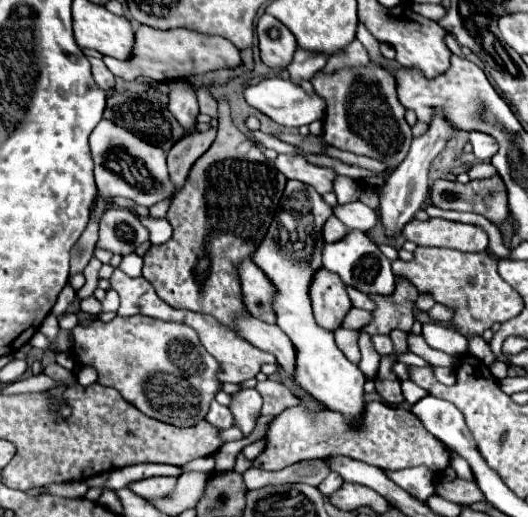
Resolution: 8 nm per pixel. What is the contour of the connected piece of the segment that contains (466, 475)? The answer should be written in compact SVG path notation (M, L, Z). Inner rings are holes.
M462 457L458 461L452 461L454 463L454 471L460 479L466 479L466 481L474 481L474 475L472 475L472 469L468 465L468 461L464 461Z

